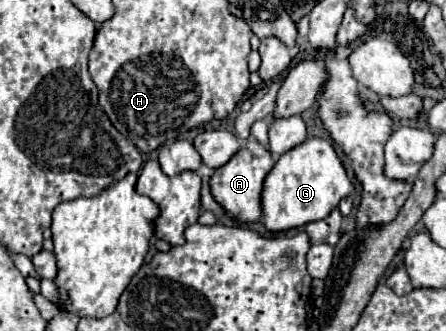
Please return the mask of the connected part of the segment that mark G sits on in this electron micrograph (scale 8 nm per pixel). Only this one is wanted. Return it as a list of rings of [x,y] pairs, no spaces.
[[[311,136],[299,146],[285,152],[263,186],[263,224],[271,232],[303,226],[325,218],[341,198],[353,192],[353,182],[347,176],[343,162],[339,160],[333,144],[327,138]]]

